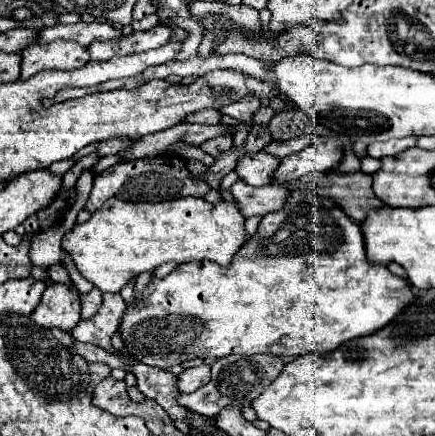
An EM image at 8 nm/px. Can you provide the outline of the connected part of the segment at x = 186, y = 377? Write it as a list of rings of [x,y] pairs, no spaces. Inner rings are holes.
[[[199,365],[199,367],[185,369],[177,379],[179,379],[181,393],[193,393],[199,387],[209,383],[209,365]]]

